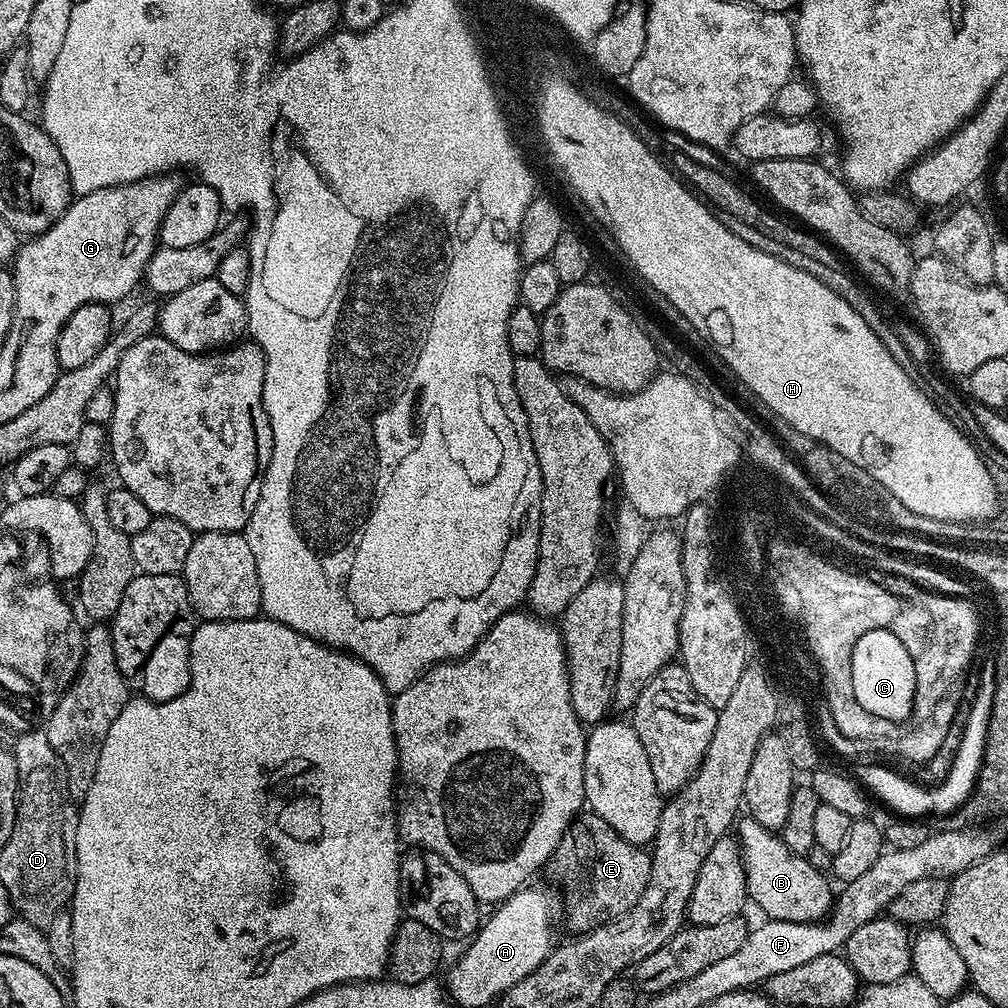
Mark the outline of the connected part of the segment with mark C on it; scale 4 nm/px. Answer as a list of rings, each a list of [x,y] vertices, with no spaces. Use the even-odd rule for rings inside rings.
[[[880,628],[862,634],[852,648],[852,668],[853,698],[858,707],[871,716],[907,721],[916,689],[916,661],[893,631]]]

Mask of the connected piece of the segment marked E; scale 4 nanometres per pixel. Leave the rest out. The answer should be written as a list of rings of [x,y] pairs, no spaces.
[[[581,814],[573,820],[546,865],[546,872],[560,883],[562,920],[563,923],[564,920],[568,923],[572,934],[590,932],[626,914],[636,905],[638,898],[642,898],[642,890],[646,890],[646,882],[650,882],[651,869],[652,858],[647,847],[626,843],[616,833],[614,826],[610,826],[610,822],[606,822],[601,816],[595,814]]]

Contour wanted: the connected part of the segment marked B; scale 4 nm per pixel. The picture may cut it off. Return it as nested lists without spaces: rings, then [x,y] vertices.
[[[742,820],[735,825],[734,836],[744,857],[748,900],[756,903],[769,920],[815,924],[825,919],[834,903],[834,888],[832,892],[829,877],[814,870],[807,856],[790,851],[777,833],[762,827],[757,820]]]

